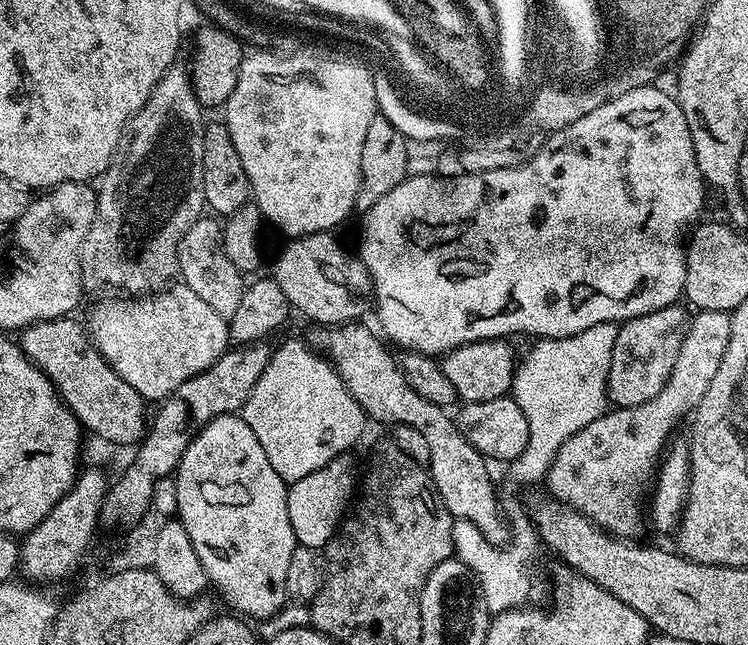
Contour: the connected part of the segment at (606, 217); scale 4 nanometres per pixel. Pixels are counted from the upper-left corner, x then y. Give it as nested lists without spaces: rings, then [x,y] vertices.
[[[632,88],[629,92],[622,93],[621,96],[618,96],[618,94],[613,95],[610,101],[604,106],[598,107],[598,109],[591,111],[586,117],[579,118],[579,120],[572,125],[566,126],[564,129],[558,130],[556,133],[550,135],[548,139],[544,141],[541,148],[523,164],[511,165],[508,168],[486,169],[482,172],[468,170],[457,176],[439,176],[437,174],[428,176],[407,175],[402,182],[398,182],[398,186],[394,186],[394,190],[390,190],[390,194],[378,198],[378,202],[374,202],[374,206],[368,211],[365,211],[362,216],[362,218],[364,218],[364,225],[360,228],[360,250],[358,249],[358,257],[362,263],[367,265],[370,275],[374,278],[378,278],[381,328],[379,328],[379,331],[383,333],[393,345],[396,343],[397,346],[400,347],[400,350],[421,352],[423,356],[436,358],[441,354],[453,352],[454,349],[463,344],[478,342],[479,340],[512,338],[515,332],[525,332],[526,335],[532,336],[531,338],[557,340],[558,338],[573,336],[574,334],[582,334],[582,330],[590,330],[590,326],[616,324],[617,322],[623,322],[630,318],[638,318],[642,314],[650,314],[654,310],[662,310],[666,306],[677,303],[677,301],[684,296],[684,283],[686,282],[686,241],[701,219],[699,216],[700,211],[704,208],[704,192],[706,193],[706,181],[696,161],[694,142],[690,138],[690,126],[682,114],[680,101],[676,99],[675,95],[668,93],[667,96],[660,88]]]

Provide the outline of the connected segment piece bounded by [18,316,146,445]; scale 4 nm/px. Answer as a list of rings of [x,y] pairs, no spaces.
[[[59,316],[56,320],[43,320],[30,325],[19,333],[18,343],[31,364],[36,364],[50,378],[65,406],[80,421],[81,429],[93,432],[112,444],[132,444],[144,439],[146,418],[143,396],[122,382],[118,374],[102,358],[102,354],[92,344],[85,325],[76,318]]]

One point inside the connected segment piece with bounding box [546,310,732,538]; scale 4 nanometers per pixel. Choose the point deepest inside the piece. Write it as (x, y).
(600, 471)

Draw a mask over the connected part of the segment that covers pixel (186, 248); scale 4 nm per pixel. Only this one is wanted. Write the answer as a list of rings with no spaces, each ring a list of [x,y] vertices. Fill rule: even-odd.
[[[201,218],[186,230],[186,238],[182,238],[179,250],[178,276],[183,287],[194,290],[202,302],[207,302],[212,309],[218,310],[226,318],[232,317],[238,310],[238,302],[242,302],[242,294],[246,287],[245,277],[230,262],[224,245],[224,230],[221,221],[216,218]]]

